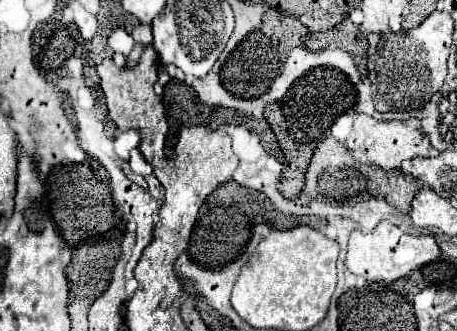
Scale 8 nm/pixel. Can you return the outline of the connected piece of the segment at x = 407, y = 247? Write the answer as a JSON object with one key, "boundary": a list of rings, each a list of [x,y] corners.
{"boundary":[[[390,225],[388,229],[374,229],[374,237],[358,237],[356,231],[356,247],[348,247],[346,251],[346,267],[354,275],[362,275],[368,281],[396,281],[400,277],[406,277],[410,271],[424,267],[432,261],[436,261],[438,245],[432,235],[408,235],[402,233],[396,225]]]}

